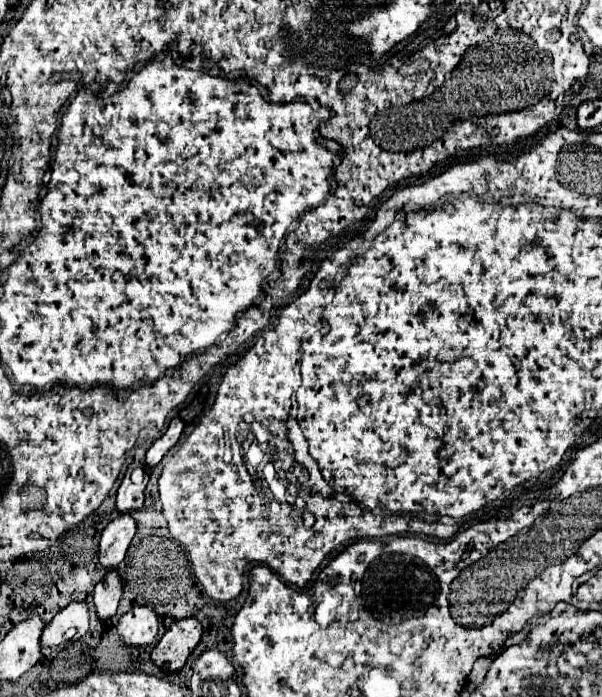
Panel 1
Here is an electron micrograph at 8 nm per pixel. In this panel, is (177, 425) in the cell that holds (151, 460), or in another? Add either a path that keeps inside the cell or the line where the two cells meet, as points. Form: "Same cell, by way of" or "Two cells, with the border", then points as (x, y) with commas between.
Same cell, by way of (169, 443)

